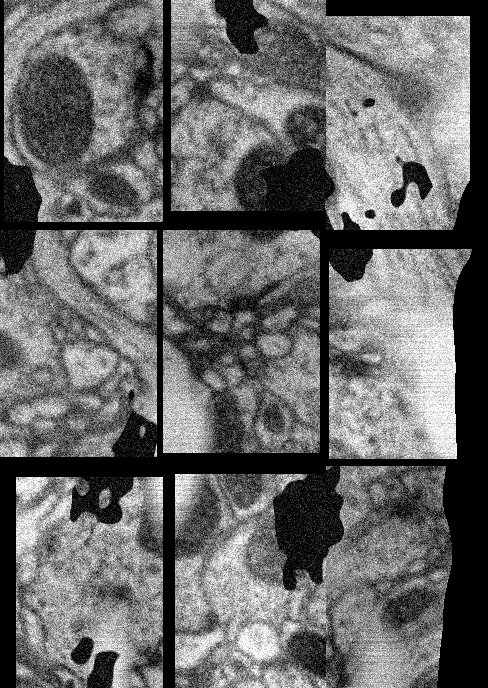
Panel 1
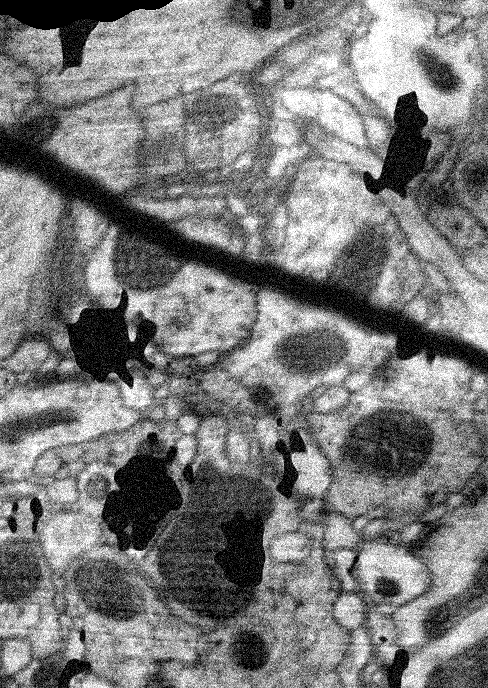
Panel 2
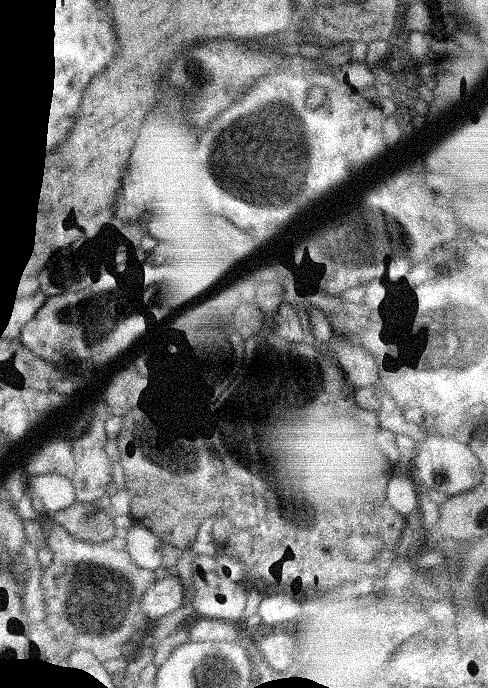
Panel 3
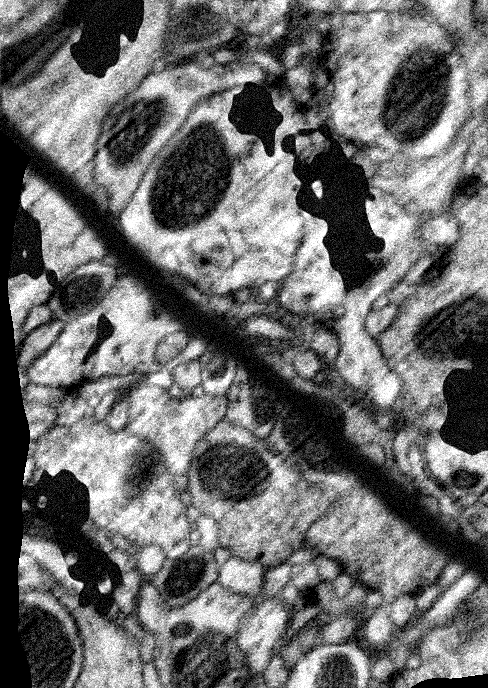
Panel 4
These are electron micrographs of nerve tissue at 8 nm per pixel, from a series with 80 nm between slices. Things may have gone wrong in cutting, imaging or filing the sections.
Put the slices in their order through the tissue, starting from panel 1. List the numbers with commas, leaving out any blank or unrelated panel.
1, 4, 2, 3

